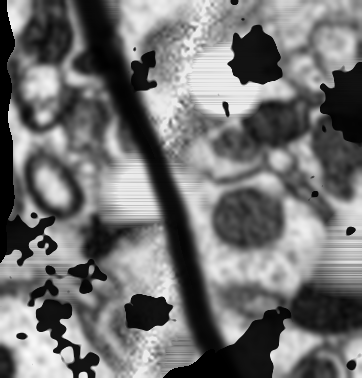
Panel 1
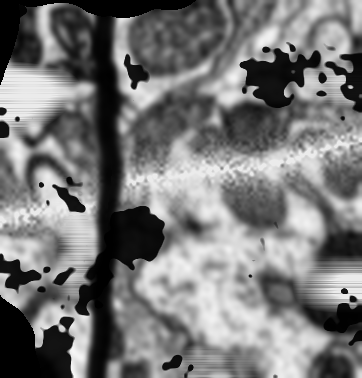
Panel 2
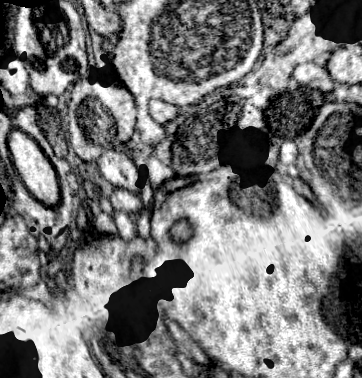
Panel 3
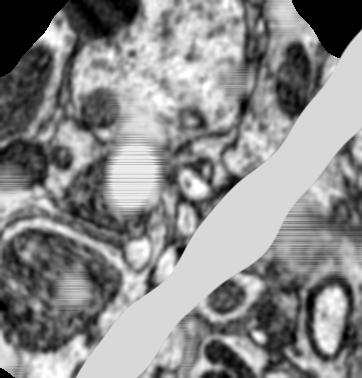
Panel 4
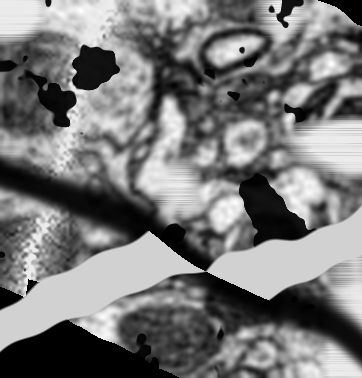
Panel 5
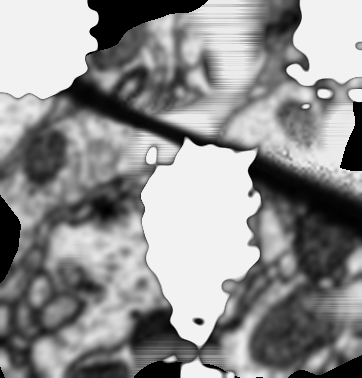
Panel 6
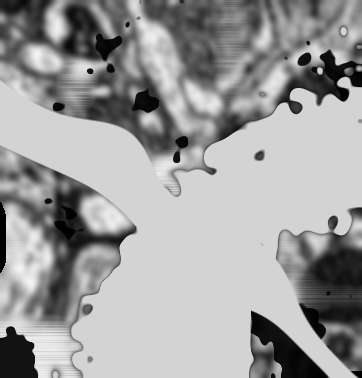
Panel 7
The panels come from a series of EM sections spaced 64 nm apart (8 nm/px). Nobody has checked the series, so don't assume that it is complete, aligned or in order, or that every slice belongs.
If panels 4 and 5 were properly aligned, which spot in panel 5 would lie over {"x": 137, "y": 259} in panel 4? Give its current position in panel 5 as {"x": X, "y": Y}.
{"x": 235, "y": 209}

